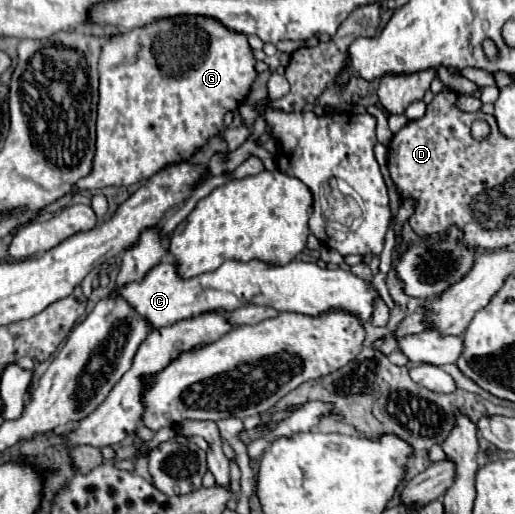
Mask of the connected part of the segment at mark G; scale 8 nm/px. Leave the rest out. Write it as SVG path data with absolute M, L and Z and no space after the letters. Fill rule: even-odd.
M179 17L179 19L169 19L169 21L159 21L159 23L151 23L147 27L139 27L131 33L125 35L127 37L127 45L121 47L123 51L115 51L117 43L113 45L113 39L111 39L111 49L107 49L107 41L103 45L103 53L101 53L101 59L99 59L99 75L101 75L101 85L99 85L99 109L97 109L97 151L95 151L95 171L91 171L91 175L87 175L87 179L81 179L79 183L75 183L75 187L63 195L61 199L57 199L55 203L51 203L47 207L47 211L59 211L63 209L77 193L81 193L83 189L101 189L101 187L107 187L107 185L115 185L115 187L129 187L133 183L139 183L139 181L145 181L149 179L155 171L171 165L171 163L183 163L187 161L199 147L203 147L207 143L209 137L217 135L221 129L223 129L223 115L225 111L229 109L235 109L249 93L249 87L253 83L253 79L257 77L255 73L255 59L253 59L253 53L251 53L251 47L247 43L247 37L245 35L239 35L239 33L233 33L233 31L227 31L227 27L223 27L221 23L215 23L215 19L203 19L203 17ZM159 61L169 61L169 75L163 71L161 63Z

